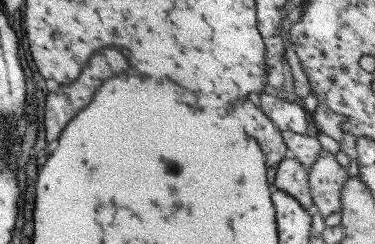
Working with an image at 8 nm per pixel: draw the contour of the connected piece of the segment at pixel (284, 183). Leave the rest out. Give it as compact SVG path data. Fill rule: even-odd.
M286 156L279 164L274 180L276 190L294 196L311 214L315 207L310 194L309 173L293 156Z

